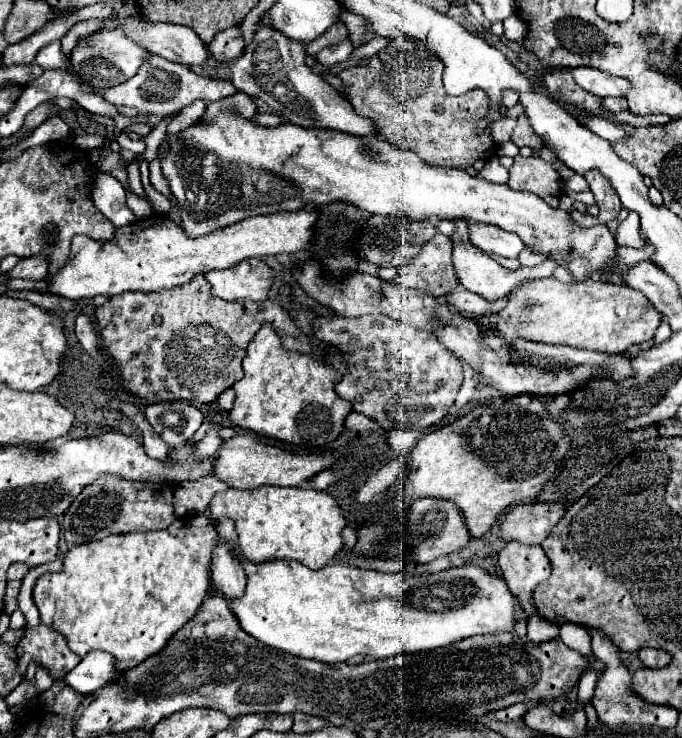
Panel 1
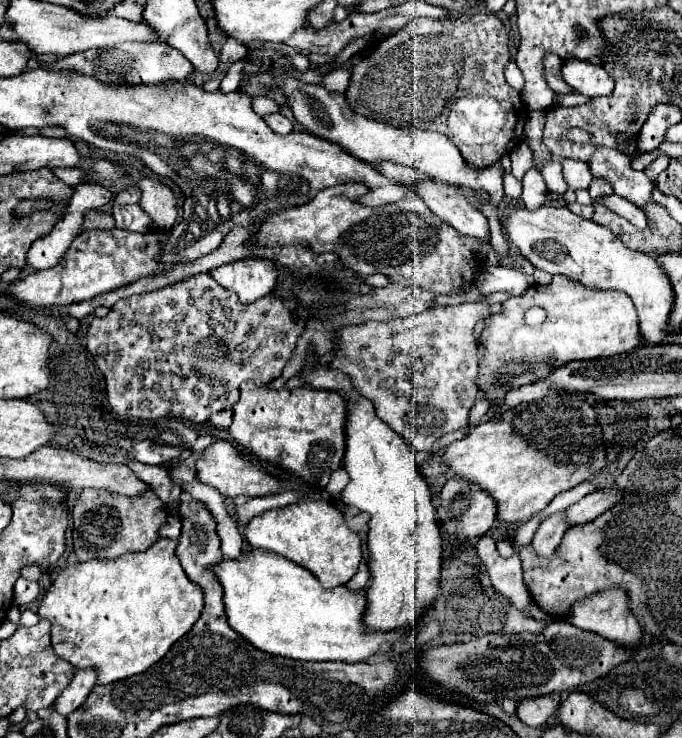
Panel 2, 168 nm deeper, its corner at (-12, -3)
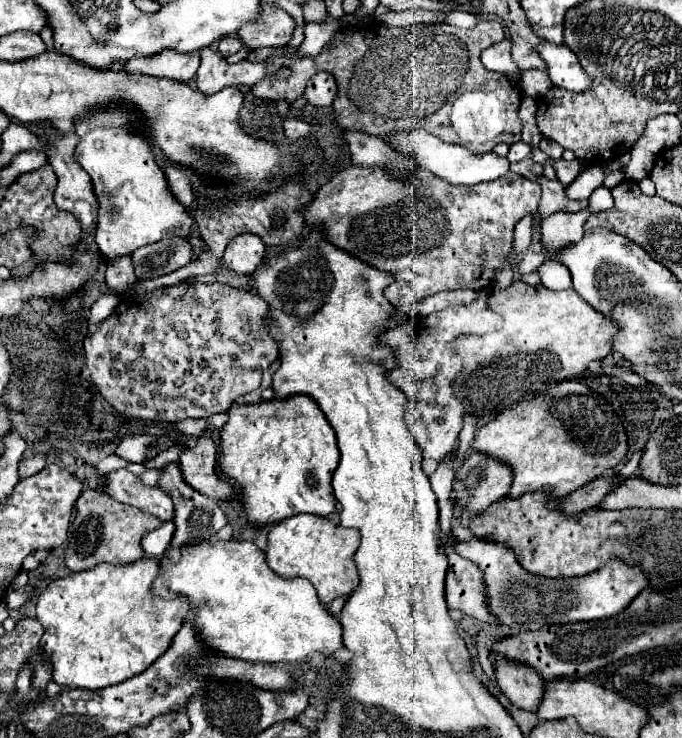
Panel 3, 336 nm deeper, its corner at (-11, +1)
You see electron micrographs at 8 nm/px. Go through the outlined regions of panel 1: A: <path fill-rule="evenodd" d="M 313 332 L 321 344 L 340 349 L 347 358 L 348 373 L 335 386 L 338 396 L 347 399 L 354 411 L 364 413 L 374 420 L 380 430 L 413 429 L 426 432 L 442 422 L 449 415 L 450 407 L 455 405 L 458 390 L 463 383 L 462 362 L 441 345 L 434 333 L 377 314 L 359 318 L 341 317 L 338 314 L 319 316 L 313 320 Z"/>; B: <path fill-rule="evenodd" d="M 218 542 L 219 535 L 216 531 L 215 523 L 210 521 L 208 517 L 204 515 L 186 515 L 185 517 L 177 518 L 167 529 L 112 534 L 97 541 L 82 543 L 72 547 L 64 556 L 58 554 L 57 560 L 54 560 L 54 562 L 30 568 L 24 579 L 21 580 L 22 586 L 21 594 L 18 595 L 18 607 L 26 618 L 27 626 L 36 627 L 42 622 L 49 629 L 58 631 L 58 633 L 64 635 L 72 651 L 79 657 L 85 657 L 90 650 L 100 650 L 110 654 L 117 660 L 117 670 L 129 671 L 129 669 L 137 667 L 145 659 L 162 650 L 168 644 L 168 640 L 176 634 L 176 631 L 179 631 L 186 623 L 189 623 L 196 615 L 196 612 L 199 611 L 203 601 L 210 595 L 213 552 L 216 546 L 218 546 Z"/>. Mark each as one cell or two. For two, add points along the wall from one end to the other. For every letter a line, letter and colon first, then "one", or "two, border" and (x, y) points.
A: one
B: two, border (63, 556), (62, 567), (56, 571), (44, 572), (32, 587), (32, 598), (41, 621)

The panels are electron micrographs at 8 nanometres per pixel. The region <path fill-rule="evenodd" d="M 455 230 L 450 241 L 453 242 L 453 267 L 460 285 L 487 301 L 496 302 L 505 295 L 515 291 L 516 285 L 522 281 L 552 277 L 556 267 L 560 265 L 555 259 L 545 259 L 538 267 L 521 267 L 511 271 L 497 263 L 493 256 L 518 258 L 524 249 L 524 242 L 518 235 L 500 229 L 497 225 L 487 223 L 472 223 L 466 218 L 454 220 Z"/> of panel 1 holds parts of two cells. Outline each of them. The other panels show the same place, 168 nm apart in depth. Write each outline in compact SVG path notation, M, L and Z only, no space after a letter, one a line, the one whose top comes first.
M457 218L454 220L455 230L450 241L453 242L453 267L456 271L456 276L460 280L460 285L476 295L480 295L487 301L496 302L503 298L505 295L509 296L511 292L515 291L516 285L522 281L529 281L533 279L542 279L552 277L556 267L560 265L555 259L545 259L543 263L539 264L538 267L521 267L516 271L511 271L502 267L500 263L497 263L493 259L493 255L488 254L476 247L472 240L469 239L468 232L469 222L466 218Z
M469 222L468 232L476 247L493 256L518 258L524 249L524 242L518 235L497 225Z

